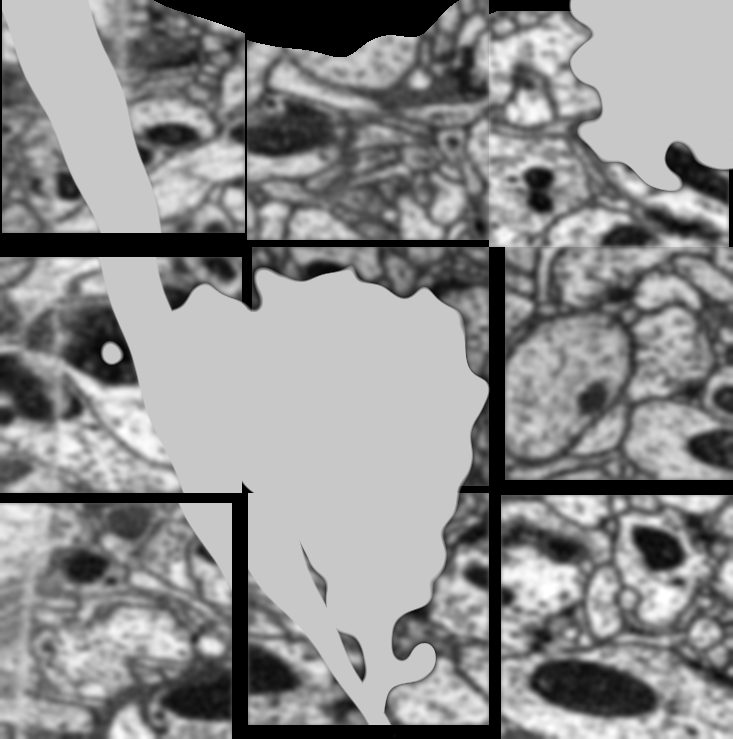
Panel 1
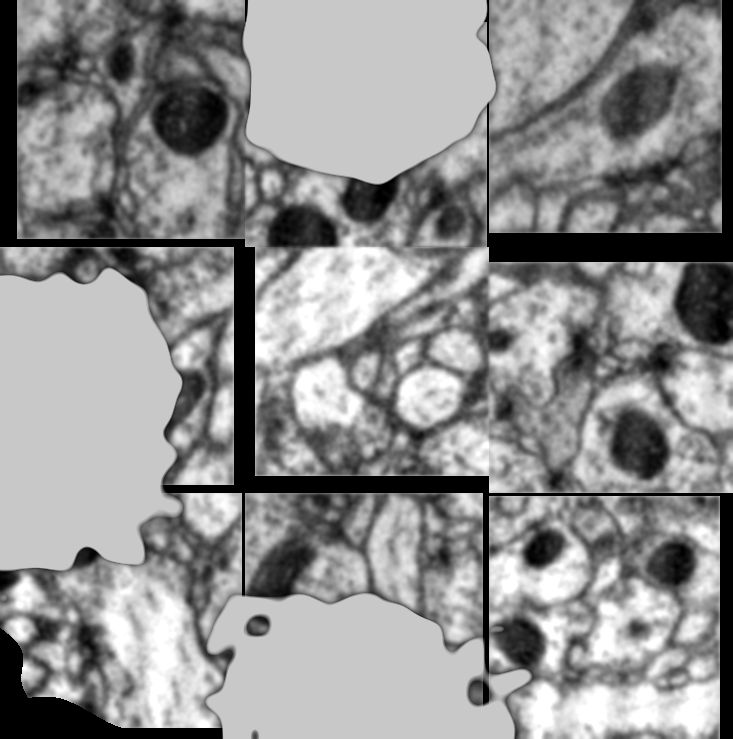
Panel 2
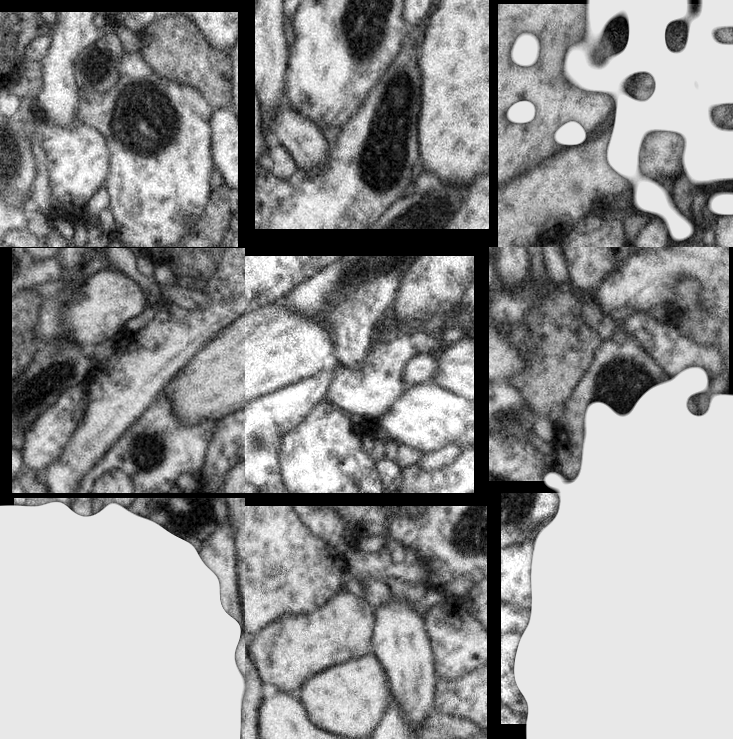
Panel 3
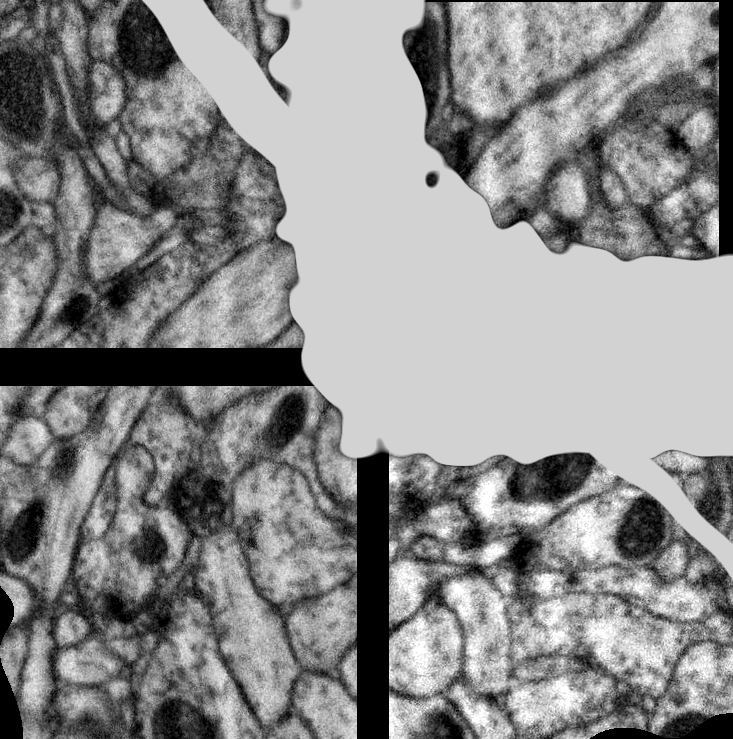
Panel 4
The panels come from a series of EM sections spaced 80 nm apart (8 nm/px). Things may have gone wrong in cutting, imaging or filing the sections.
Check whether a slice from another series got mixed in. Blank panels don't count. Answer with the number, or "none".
1

